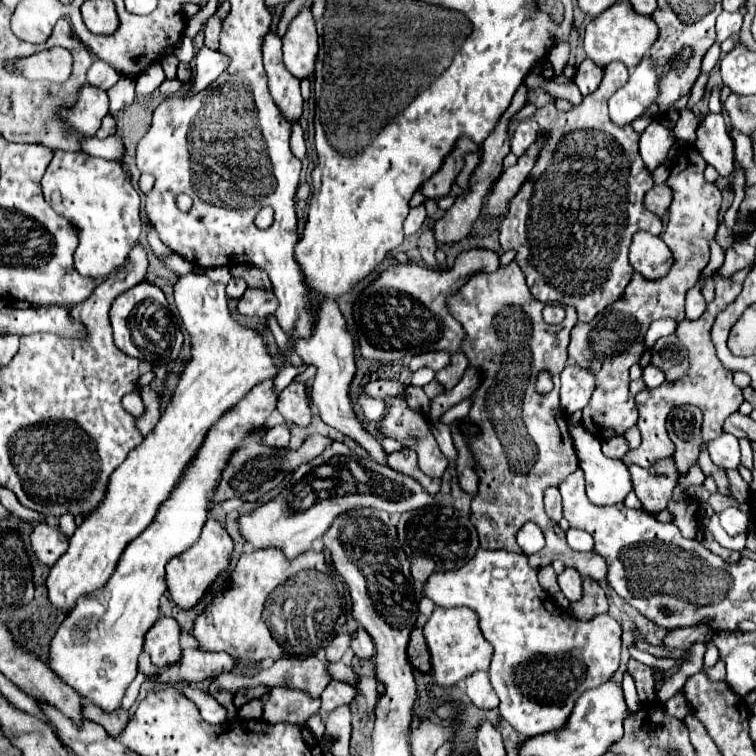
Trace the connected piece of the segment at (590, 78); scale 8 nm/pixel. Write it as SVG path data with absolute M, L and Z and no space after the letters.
M586 58L586 60L578 66L578 72L576 72L574 82L576 82L576 86L580 88L580 92L586 96L586 94L592 94L592 92L600 86L602 74L604 74L602 68L596 66L590 58Z

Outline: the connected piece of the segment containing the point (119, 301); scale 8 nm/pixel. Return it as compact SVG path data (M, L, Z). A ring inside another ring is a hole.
M140 282L132 286L112 302L110 324L114 330L116 346L120 346L124 354L148 362L150 366L160 366L176 360L184 344L184 334L180 326L172 322L164 292L150 282Z

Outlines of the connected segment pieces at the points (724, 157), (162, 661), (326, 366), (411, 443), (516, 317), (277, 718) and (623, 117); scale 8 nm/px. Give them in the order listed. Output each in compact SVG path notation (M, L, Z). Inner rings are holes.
M708 112L696 130L696 148L702 158L718 170L720 176L728 178L734 170L734 140L730 136L724 114Z
M160 618L148 632L144 640L144 652L150 656L152 664L158 668L168 668L180 660L180 626L174 618Z
M322 302L318 306L318 326L314 330L314 336L308 342L298 342L296 344L296 354L302 358L302 362L316 366L318 374L312 382L312 402L320 412L320 418L336 428L338 432L342 432L344 436L356 440L372 460L376 460L378 464L386 464L388 454L384 452L382 444L378 442L376 436L372 436L362 422L358 422L352 400L350 400L350 384L354 380L356 374L356 362L354 362L354 336L350 334L346 320L338 308L336 302Z
M386 398L388 412L384 420L380 422L380 430L406 444L406 448L412 448L418 454L420 470L428 476L440 478L448 466L448 460L438 448L438 442L434 440L430 432L430 424L424 416L412 412L402 398Z
M510 262L506 268L498 268L494 274L480 272L472 276L470 282L462 286L462 290L450 296L448 308L466 330L466 340L462 342L462 350L470 366L480 368L484 374L484 382L474 392L474 406L468 414L468 418L476 422L480 428L480 434L470 438L472 450L476 450L476 462L480 466L480 486L478 486L478 494L472 498L470 520L478 530L480 546L488 548L488 542L496 542L494 546L498 548L520 552L520 546L516 544L516 532L528 520L532 520L544 530L544 536L546 536L546 546L540 552L528 556L528 562L536 570L550 566L554 560L562 560L564 564L576 568L580 576L590 576L602 582L608 574L606 560L594 554L592 550L586 554L574 552L566 544L566 532L546 516L544 504L542 504L544 490L548 486L560 486L560 482L578 468L578 456L576 456L572 436L568 430L568 420L566 416L562 416L562 408L560 408L560 372L568 364L568 342L570 342L570 330L576 324L576 312L570 306L566 306L564 322L556 326L546 324L542 320L544 304L530 294L526 286L526 278L516 262ZM544 368L552 372L554 390L542 396L536 392L536 376ZM488 494L496 494L496 502L492 504L486 502Z
M276 686L270 690L270 694L264 700L264 714L262 718L266 722L278 724L298 724L304 726L310 714L314 714L320 706L318 698L312 698L308 692L288 688L288 686Z
M646 56L632 72L628 82L616 90L616 94L610 98L610 118L612 122L624 126L630 124L636 116L640 116L644 110L652 106L652 102L658 98L658 82L660 76L656 74L656 66L650 56Z

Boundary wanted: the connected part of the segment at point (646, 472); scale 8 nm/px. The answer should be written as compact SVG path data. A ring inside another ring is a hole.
M664 458L650 468L640 468L632 464L630 474L634 482L634 492L640 498L644 510L648 510L650 514L662 512L672 498L674 486L678 484L676 464L672 462L672 458Z

